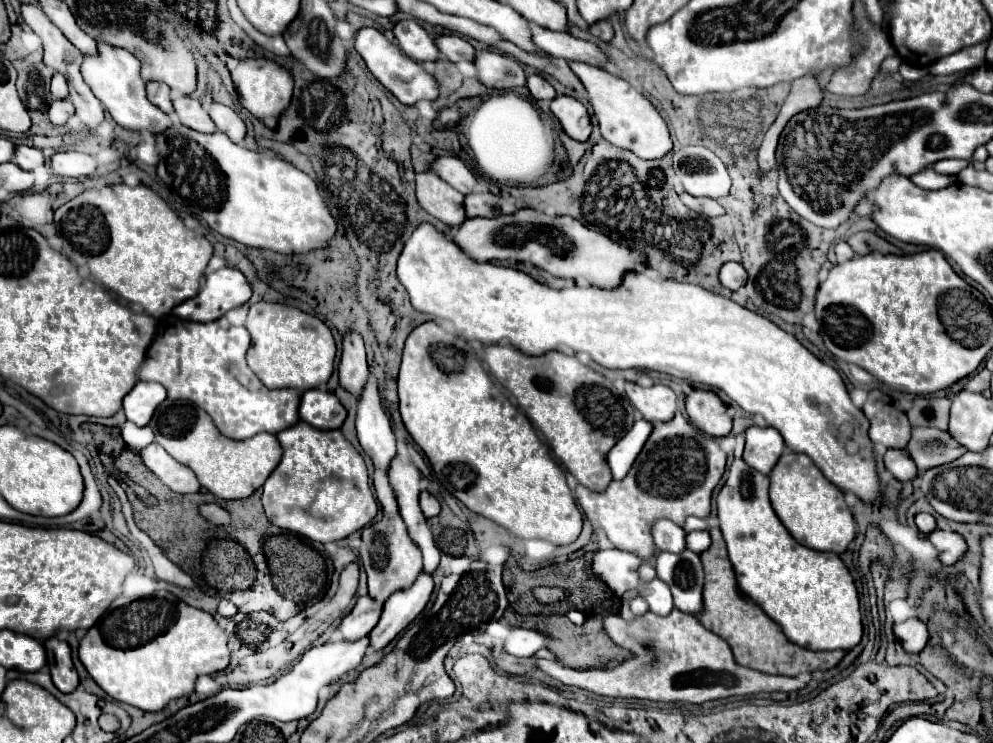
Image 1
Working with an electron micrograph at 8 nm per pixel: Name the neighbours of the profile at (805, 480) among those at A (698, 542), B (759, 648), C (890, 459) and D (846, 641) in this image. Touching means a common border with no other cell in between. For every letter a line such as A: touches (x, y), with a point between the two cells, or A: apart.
A: apart
B: apart
C: apart
D: touches (787, 529)

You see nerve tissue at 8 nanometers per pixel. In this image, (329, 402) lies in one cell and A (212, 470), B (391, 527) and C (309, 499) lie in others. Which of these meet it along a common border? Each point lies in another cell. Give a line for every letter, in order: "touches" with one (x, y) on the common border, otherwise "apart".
A: apart
B: apart
C: touches (317, 427)

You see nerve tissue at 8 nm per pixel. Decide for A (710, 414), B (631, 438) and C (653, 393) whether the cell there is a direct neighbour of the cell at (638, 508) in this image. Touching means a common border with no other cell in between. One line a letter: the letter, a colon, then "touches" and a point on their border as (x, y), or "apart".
A: touches (705, 433)
B: touches (637, 455)
C: touches (667, 420)

